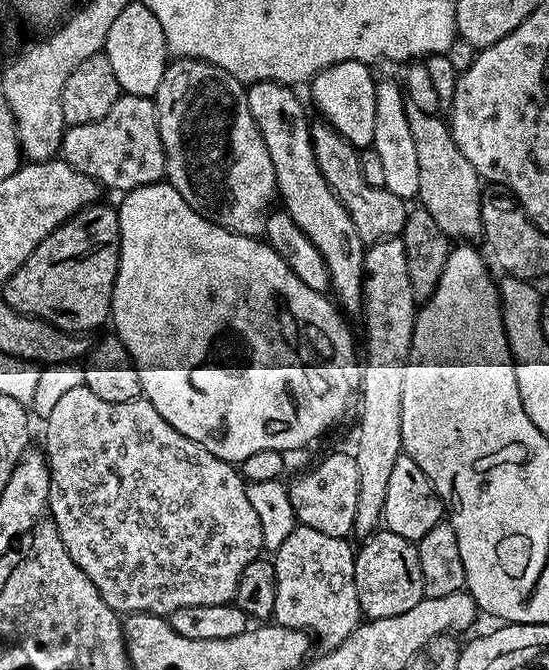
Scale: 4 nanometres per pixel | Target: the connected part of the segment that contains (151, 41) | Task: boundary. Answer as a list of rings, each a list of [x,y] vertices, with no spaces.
[[[130,2],[126,10],[118,14],[117,20],[110,25],[110,34],[106,34],[102,55],[114,69],[121,93],[129,96],[155,97],[158,86],[162,86],[162,74],[170,63],[166,34],[162,34],[158,18],[154,18],[142,2]]]

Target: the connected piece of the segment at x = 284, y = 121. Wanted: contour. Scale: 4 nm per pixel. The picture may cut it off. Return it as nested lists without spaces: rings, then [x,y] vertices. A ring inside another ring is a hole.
[[[259,80],[257,84],[247,85],[248,105],[250,114],[266,142],[266,150],[270,150],[270,162],[274,162],[274,174],[276,175],[276,190],[282,203],[284,211],[298,222],[302,234],[314,242],[318,254],[322,254],[324,268],[328,272],[328,282],[331,295],[335,303],[339,305],[345,313],[359,313],[362,308],[362,297],[364,294],[364,254],[366,245],[364,239],[354,230],[354,222],[350,222],[350,214],[346,206],[340,204],[340,200],[334,194],[334,190],[322,178],[318,170],[318,162],[314,158],[312,149],[312,129],[310,119],[304,113],[304,104],[295,96],[293,89],[286,84],[279,84],[273,80]]]

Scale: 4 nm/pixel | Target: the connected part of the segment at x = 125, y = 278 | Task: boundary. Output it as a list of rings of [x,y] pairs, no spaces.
[[[161,182],[161,183],[158,183],[158,184],[147,184],[147,185],[146,185],[146,186],[142,186],[142,187],[141,187],[141,188],[135,188],[135,189],[134,189],[134,190],[130,190],[130,191],[129,191],[129,192],[125,192],[125,193],[123,193],[123,196],[122,196],[122,199],[121,199],[121,200],[124,200],[124,201],[122,201],[122,202],[121,202],[121,204],[118,204],[118,211],[119,211],[119,214],[120,214],[120,261],[119,261],[119,262],[118,262],[118,274],[117,274],[117,275],[116,275],[116,281],[115,281],[115,282],[114,282],[114,294],[113,294],[113,295],[112,295],[112,315],[111,315],[111,317],[110,317],[110,324],[111,324],[111,327],[113,327],[113,326],[114,326],[114,327],[116,327],[116,328],[113,328],[113,329],[114,329],[114,332],[115,332],[115,335],[117,335],[117,336],[119,336],[119,337],[120,337],[120,341],[121,341],[121,343],[123,343],[123,344],[124,344],[124,346],[125,346],[125,348],[126,348],[126,350],[127,350],[127,351],[128,351],[128,353],[129,353],[129,355],[130,355],[130,356],[131,356],[131,360],[132,360],[132,363],[133,363],[133,364],[134,364],[134,365],[135,365],[135,368],[136,368],[136,370],[137,370],[137,374],[138,374],[138,378],[139,378],[139,379],[140,379],[140,380],[141,380],[141,393],[142,393],[142,396],[143,396],[143,399],[145,399],[145,400],[149,400],[149,401],[150,401],[150,402],[151,402],[151,403],[152,403],[152,405],[153,405],[153,406],[154,406],[154,410],[158,410],[158,414],[162,414],[162,418],[166,418],[166,422],[170,422],[170,426],[174,426],[174,430],[178,430],[178,434],[186,434],[186,438],[191,438],[191,439],[192,439],[192,440],[193,440],[193,442],[198,442],[198,446],[206,446],[206,450],[210,450],[210,454],[214,454],[214,458],[222,458],[222,459],[223,459],[223,460],[224,460],[224,461],[225,461],[225,462],[227,462],[227,463],[228,463],[228,464],[234,464],[234,465],[237,465],[237,466],[239,466],[239,465],[240,465],[240,463],[242,463],[242,461],[243,461],[243,460],[245,460],[245,459],[246,459],[246,458],[250,458],[250,454],[262,454],[262,450],[274,450],[274,451],[275,451],[275,452],[282,452],[282,453],[285,453],[285,454],[291,454],[291,452],[296,452],[296,451],[298,451],[298,450],[299,450],[299,448],[304,448],[304,447],[306,447],[306,446],[307,446],[307,444],[312,444],[312,443],[314,443],[314,442],[315,442],[315,440],[316,440],[316,439],[318,439],[318,438],[319,438],[319,436],[320,436],[320,435],[322,435],[322,434],[323,434],[323,432],[324,432],[324,431],[326,431],[326,430],[327,430],[327,428],[332,428],[332,427],[334,427],[334,426],[335,426],[335,424],[336,424],[336,423],[338,423],[338,422],[339,422],[339,420],[340,420],[340,415],[342,415],[342,414],[343,414],[343,412],[344,412],[344,411],[346,411],[346,410],[347,410],[347,408],[348,408],[348,407],[350,407],[350,406],[351,406],[351,404],[352,404],[352,407],[353,407],[353,404],[354,404],[354,401],[355,401],[355,400],[356,400],[356,399],[357,399],[357,396],[358,396],[358,393],[359,393],[359,391],[360,391],[360,370],[361,370],[361,367],[362,367],[362,364],[361,364],[361,361],[360,361],[360,360],[359,360],[359,359],[358,359],[358,344],[357,344],[357,341],[356,341],[356,344],[355,344],[355,342],[354,342],[354,341],[352,341],[352,332],[351,332],[351,330],[350,330],[350,329],[348,329],[348,324],[347,324],[347,322],[346,322],[346,321],[344,321],[344,320],[343,320],[343,318],[344,318],[344,319],[345,319],[345,317],[344,317],[344,316],[343,316],[343,315],[342,315],[342,312],[341,312],[341,309],[340,309],[340,308],[339,308],[339,307],[337,307],[337,305],[336,305],[336,304],[335,304],[335,303],[333,303],[333,301],[332,301],[332,300],[331,300],[331,299],[329,299],[329,297],[328,297],[328,296],[327,296],[327,295],[325,295],[325,293],[322,293],[322,292],[315,292],[315,291],[314,291],[314,290],[310,290],[310,286],[306,286],[306,282],[302,282],[302,281],[301,281],[301,280],[300,280],[300,279],[299,279],[299,278],[298,278],[298,274],[294,274],[294,270],[290,270],[290,266],[286,266],[286,262],[282,262],[282,258],[281,258],[281,257],[280,257],[280,256],[279,256],[279,255],[278,255],[278,254],[277,254],[277,253],[276,253],[276,251],[274,251],[274,249],[272,249],[272,248],[271,248],[271,246],[269,246],[269,245],[268,245],[268,244],[267,244],[267,242],[265,242],[265,241],[264,241],[264,240],[263,240],[263,239],[260,239],[260,238],[257,238],[257,237],[255,237],[255,236],[243,236],[243,235],[242,235],[242,234],[238,234],[238,233],[237,233],[237,232],[231,232],[231,231],[230,231],[230,230],[226,230],[226,229],[225,229],[225,228],[223,228],[223,227],[222,227],[222,226],[218,226],[218,225],[217,225],[217,224],[215,224],[215,223],[214,223],[214,222],[210,222],[210,221],[209,221],[209,220],[207,220],[207,219],[206,219],[206,218],[202,218],[202,214],[198,214],[198,213],[197,213],[197,212],[196,212],[196,211],[195,211],[195,210],[193,210],[193,208],[192,208],[192,207],[190,207],[190,206],[189,206],[189,205],[188,205],[188,203],[187,203],[187,202],[186,202],[186,198],[182,198],[182,194],[178,194],[178,190],[174,190],[174,186],[173,186],[173,185],[172,185],[172,184],[170,184],[170,183],[167,183],[167,182]]]

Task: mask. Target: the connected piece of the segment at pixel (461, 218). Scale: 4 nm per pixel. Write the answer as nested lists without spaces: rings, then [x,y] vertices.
[[[406,103],[406,114],[410,122],[410,134],[414,137],[414,147],[418,153],[418,197],[419,207],[425,208],[438,222],[442,234],[456,242],[472,242],[483,233],[480,214],[480,184],[482,177],[466,162],[466,154],[458,150],[452,137],[452,129],[440,121],[439,115],[431,116],[418,106]]]

